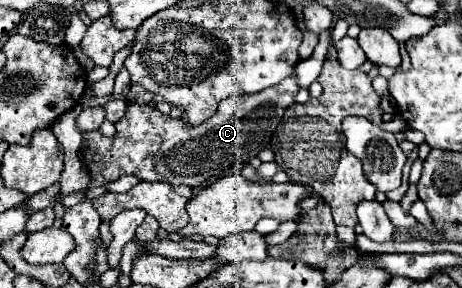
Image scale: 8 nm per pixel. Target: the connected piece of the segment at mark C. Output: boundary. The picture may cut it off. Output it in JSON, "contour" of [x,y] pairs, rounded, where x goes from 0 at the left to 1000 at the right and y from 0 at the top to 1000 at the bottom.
{"contour":[[[630,253],[591,309],[569,309],[548,330],[491,337],[478,351],[470,392],[426,441],[400,441],[392,420],[374,420],[374,406],[353,399],[327,365],[279,358],[266,413],[249,427],[253,483],[227,483],[212,465],[214,451],[180,469],[175,538],[197,608],[197,649],[223,642],[227,628],[253,628],[266,608],[292,608],[305,628],[353,628],[422,656],[535,573],[582,503],[617,378],[639,358],[647,323],[643,281],[643,260]]]}

